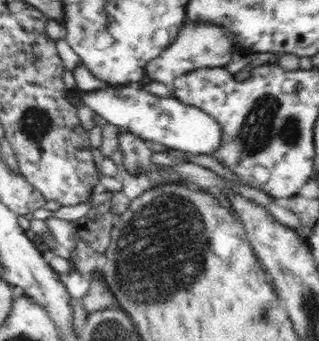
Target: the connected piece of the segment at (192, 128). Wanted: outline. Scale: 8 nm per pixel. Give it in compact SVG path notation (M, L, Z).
M122 85L98 89L98 91L79 91L85 105L122 131L130 132L139 138L161 143L171 150L186 151L192 154L210 155L222 145L222 126L214 116L202 108L182 103L173 96L160 97L141 86Z

